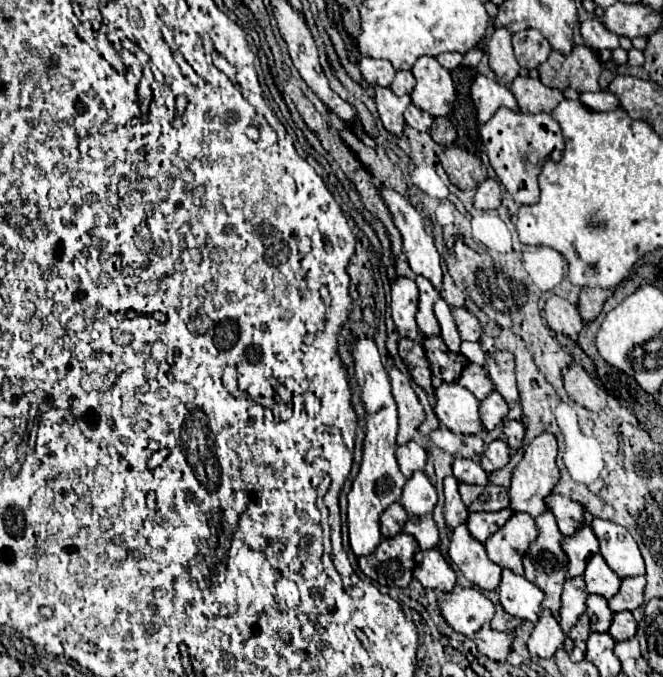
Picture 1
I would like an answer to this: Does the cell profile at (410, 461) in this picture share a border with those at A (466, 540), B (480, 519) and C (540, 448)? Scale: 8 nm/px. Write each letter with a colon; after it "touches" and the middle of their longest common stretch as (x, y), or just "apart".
A: apart
B: apart
C: apart

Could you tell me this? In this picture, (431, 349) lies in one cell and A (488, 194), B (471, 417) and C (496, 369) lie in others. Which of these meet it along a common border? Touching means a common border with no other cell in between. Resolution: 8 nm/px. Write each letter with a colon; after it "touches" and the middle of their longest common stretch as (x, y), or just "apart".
A: apart
B: touches (448, 383)
C: apart

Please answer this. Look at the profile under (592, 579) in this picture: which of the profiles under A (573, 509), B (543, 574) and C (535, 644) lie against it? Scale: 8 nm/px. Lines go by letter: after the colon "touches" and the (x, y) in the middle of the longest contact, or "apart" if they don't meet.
A: apart
B: apart
C: apart

